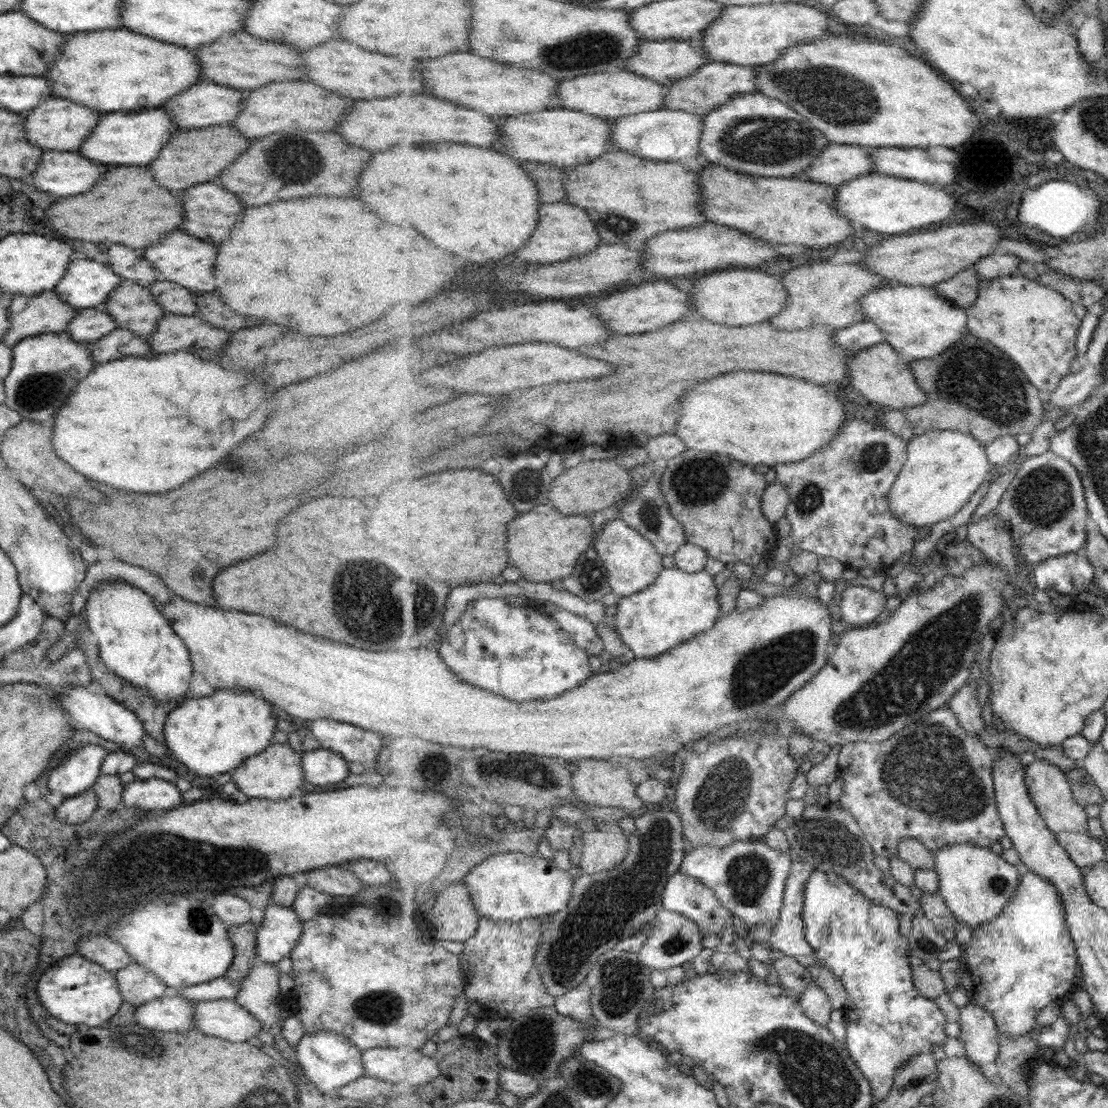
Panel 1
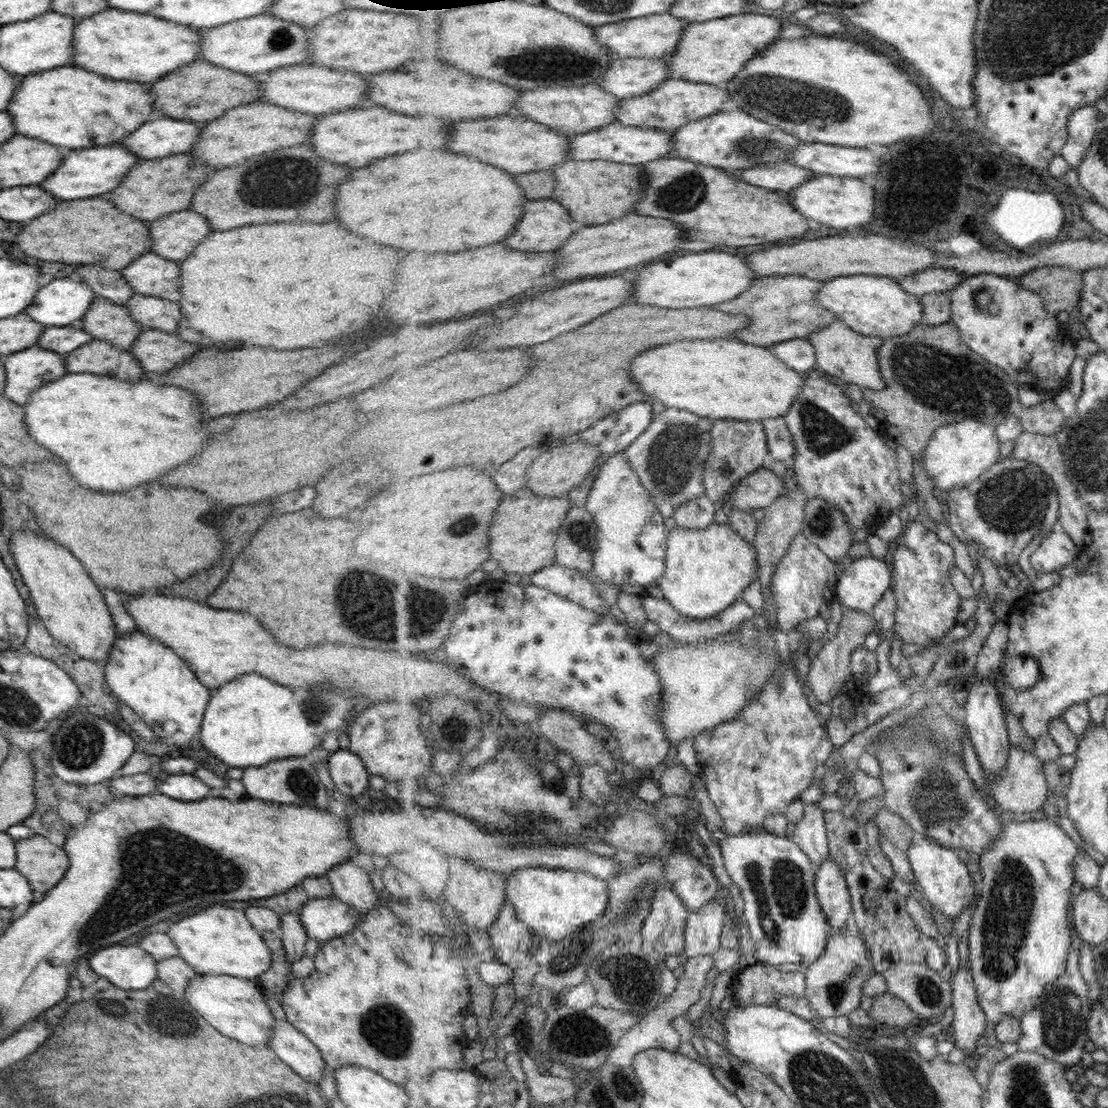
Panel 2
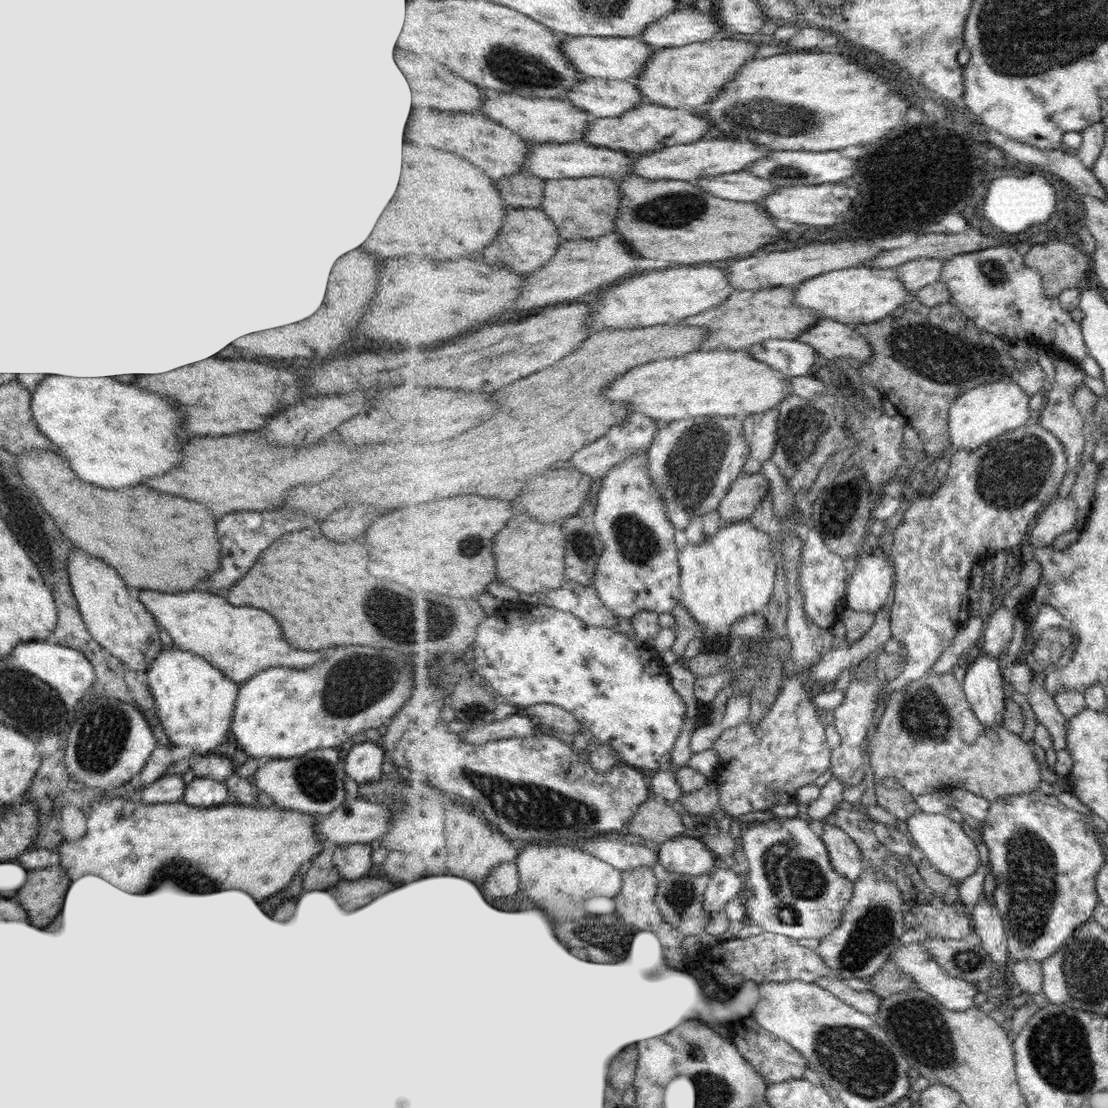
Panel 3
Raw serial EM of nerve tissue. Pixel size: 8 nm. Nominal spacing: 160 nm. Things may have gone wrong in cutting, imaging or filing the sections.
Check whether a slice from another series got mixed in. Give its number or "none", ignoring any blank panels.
none

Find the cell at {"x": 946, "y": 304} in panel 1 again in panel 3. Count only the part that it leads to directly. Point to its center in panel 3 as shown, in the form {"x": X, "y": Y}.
{"x": 857, "y": 295}

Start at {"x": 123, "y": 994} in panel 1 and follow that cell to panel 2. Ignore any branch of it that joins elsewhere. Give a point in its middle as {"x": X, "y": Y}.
{"x": 174, "y": 972}

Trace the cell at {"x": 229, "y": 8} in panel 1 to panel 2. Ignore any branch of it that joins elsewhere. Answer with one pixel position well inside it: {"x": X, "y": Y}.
{"x": 123, "y": 45}

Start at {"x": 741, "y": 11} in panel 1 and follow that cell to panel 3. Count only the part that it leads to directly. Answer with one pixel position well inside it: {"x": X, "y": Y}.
{"x": 693, "y": 76}

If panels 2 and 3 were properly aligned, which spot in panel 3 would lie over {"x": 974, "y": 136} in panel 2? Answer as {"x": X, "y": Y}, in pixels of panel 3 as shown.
{"x": 981, "y": 124}

